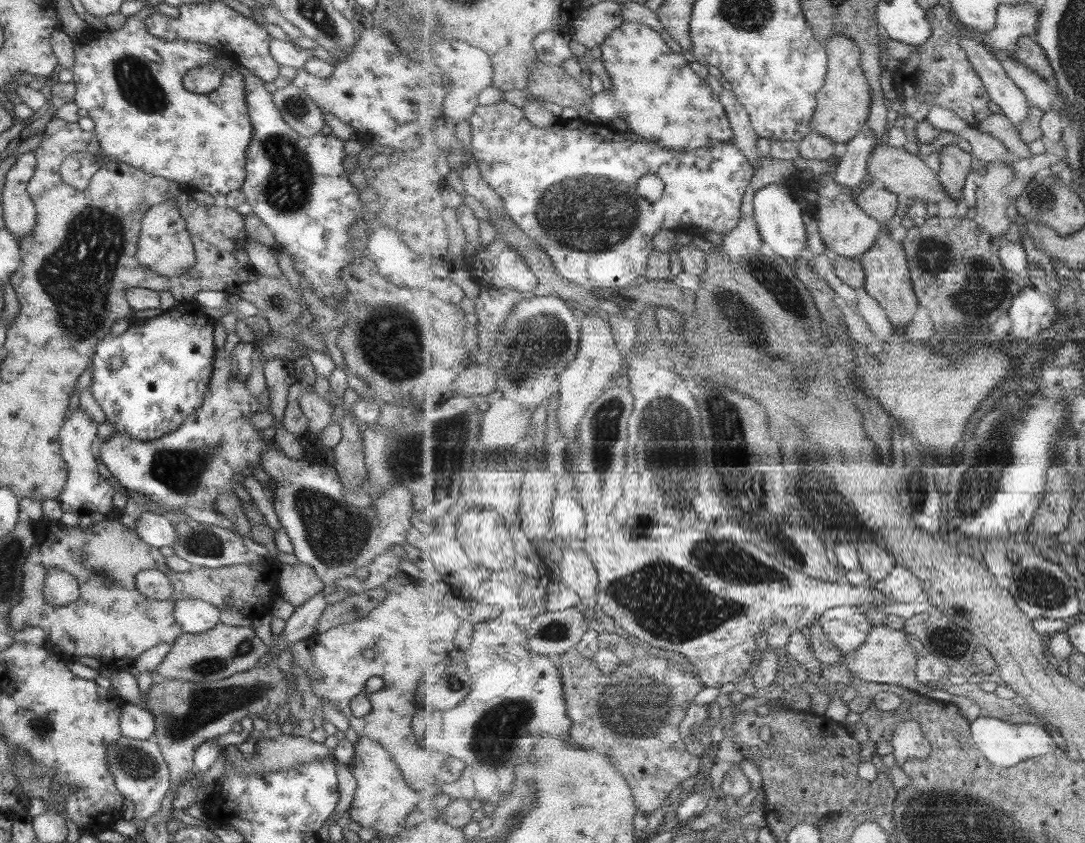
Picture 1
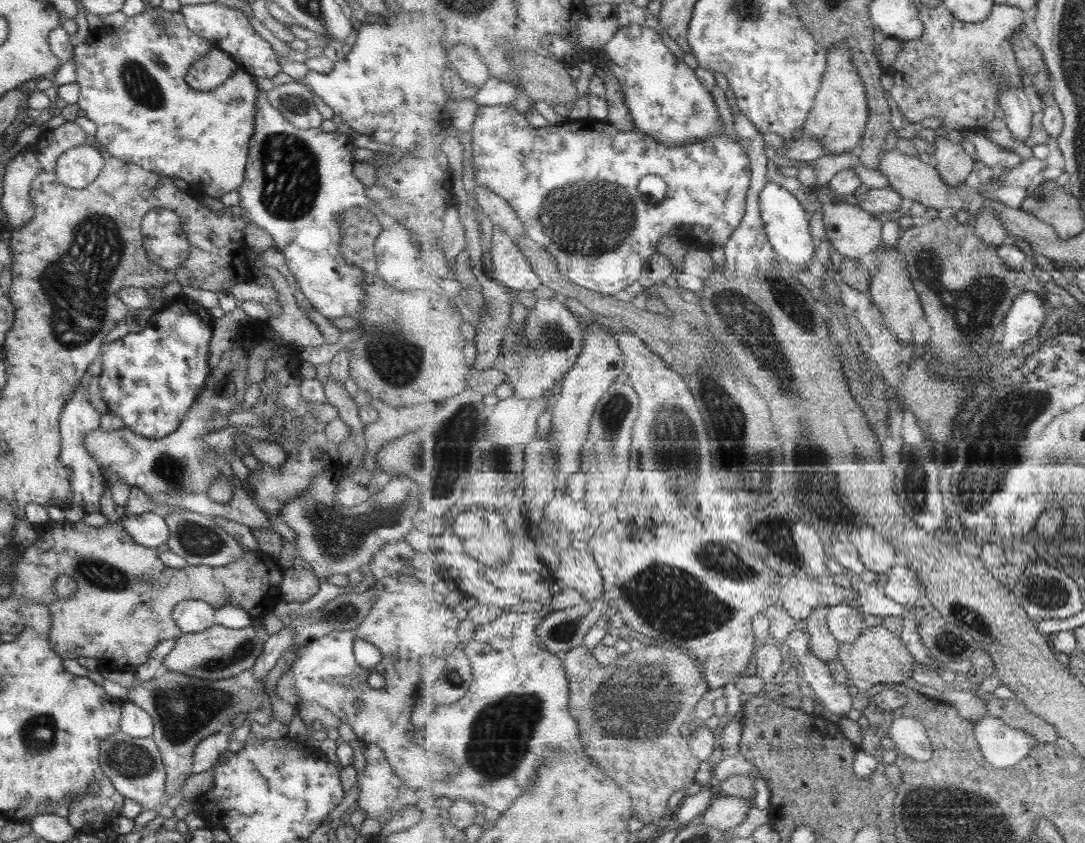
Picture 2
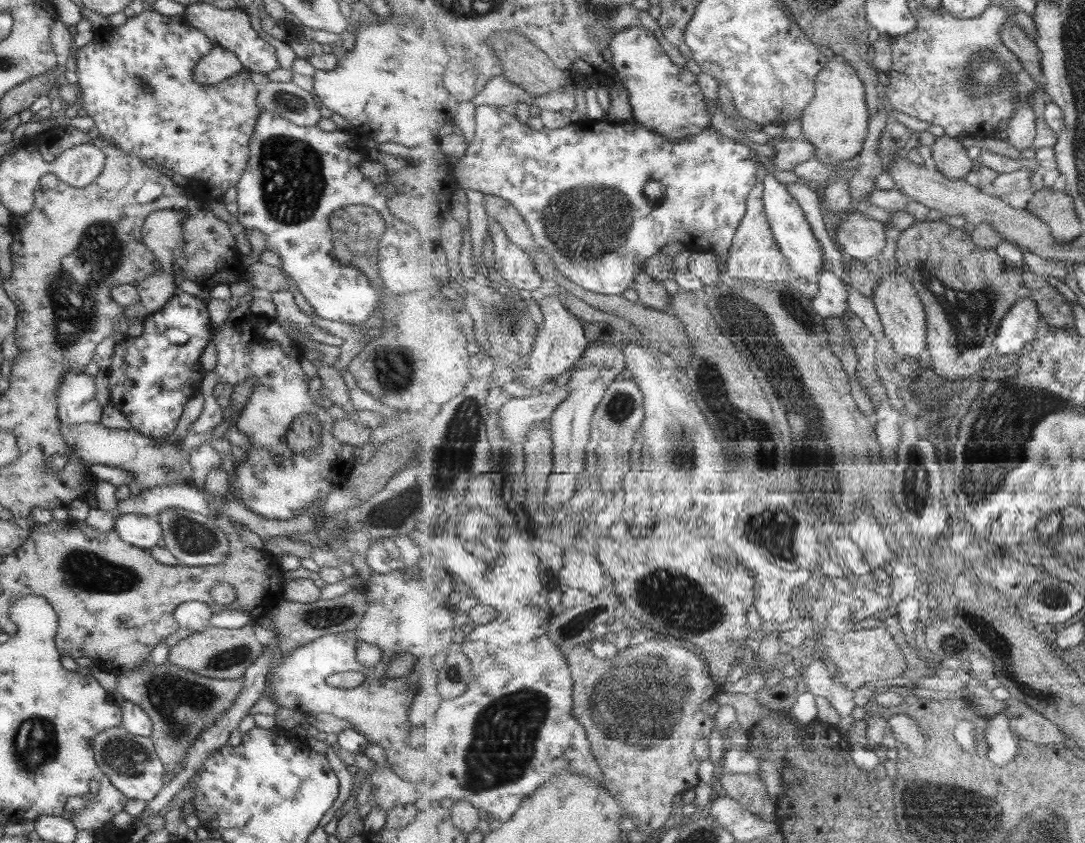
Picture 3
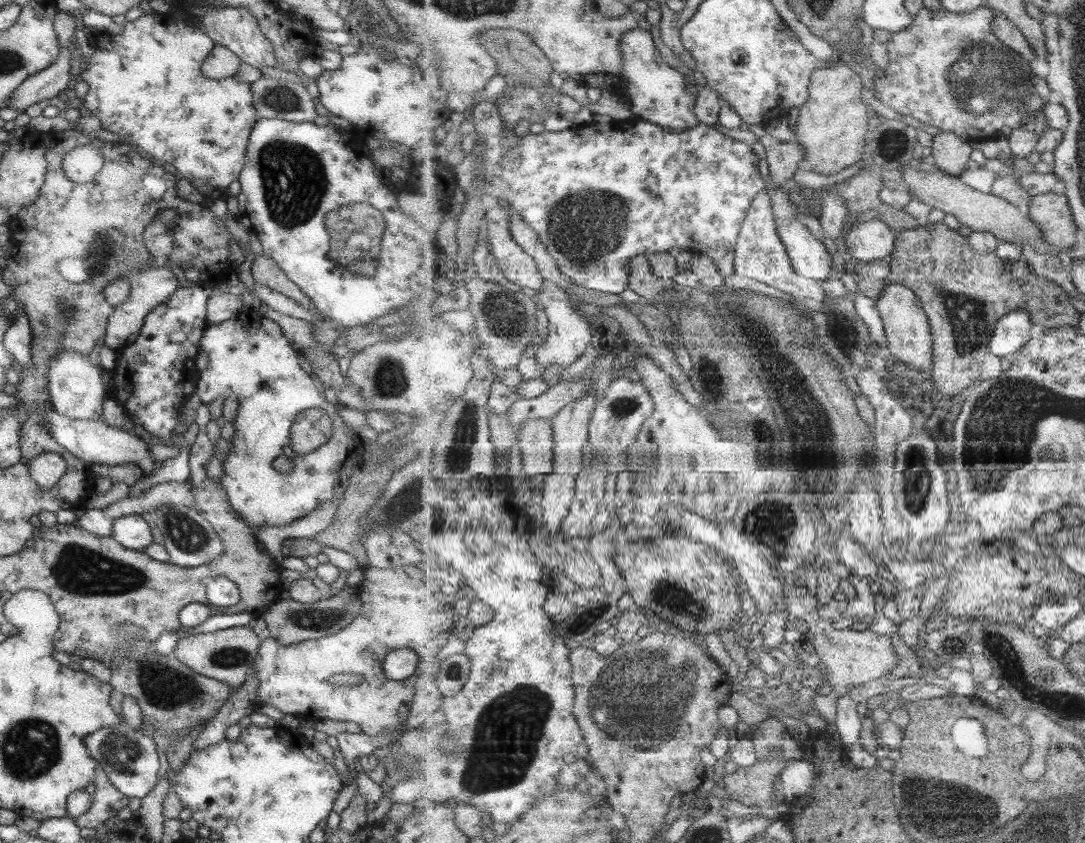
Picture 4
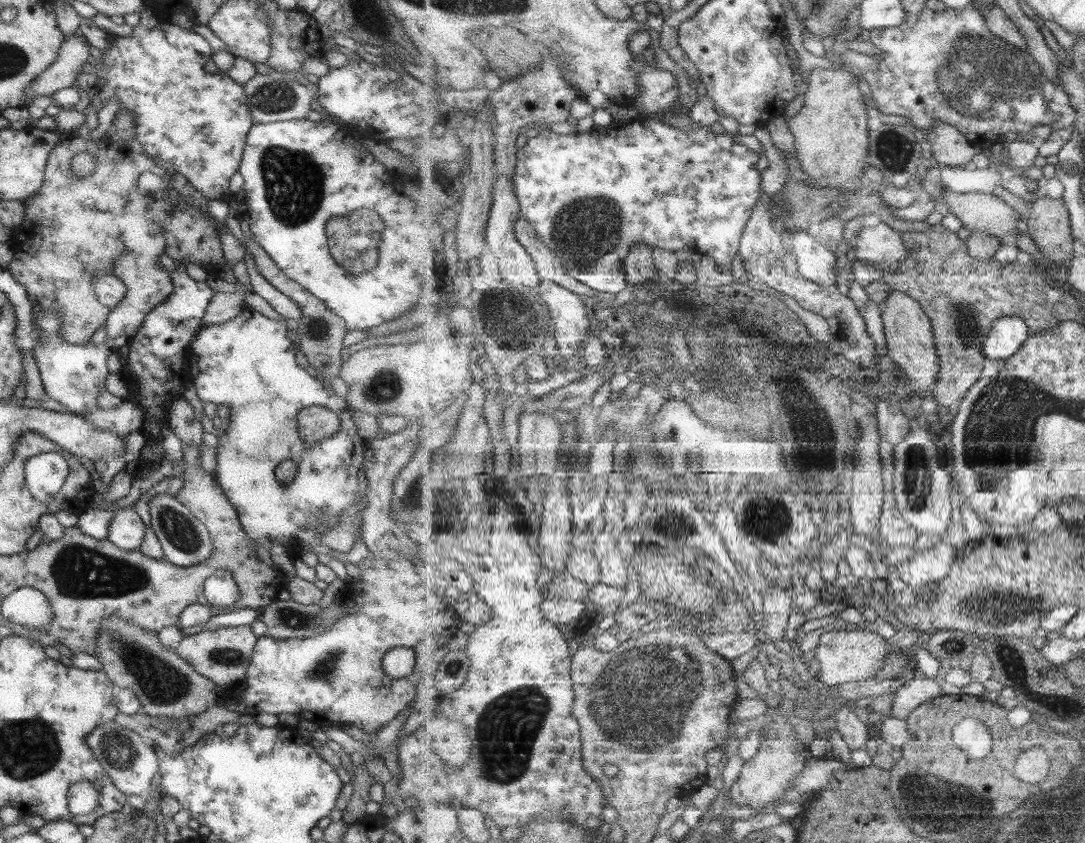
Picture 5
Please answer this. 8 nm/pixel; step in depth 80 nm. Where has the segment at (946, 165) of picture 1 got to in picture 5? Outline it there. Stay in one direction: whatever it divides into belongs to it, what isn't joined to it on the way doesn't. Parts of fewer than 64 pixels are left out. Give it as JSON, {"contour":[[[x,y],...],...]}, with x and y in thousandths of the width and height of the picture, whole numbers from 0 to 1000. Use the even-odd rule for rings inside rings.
{"contour":[[[863,142],[857,152],[853,171],[858,174],[862,192],[873,197],[894,197],[897,185],[906,179],[897,173],[883,152],[868,142]]]}

